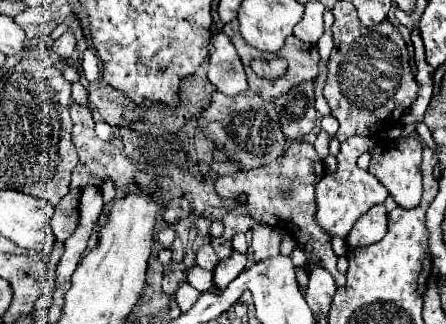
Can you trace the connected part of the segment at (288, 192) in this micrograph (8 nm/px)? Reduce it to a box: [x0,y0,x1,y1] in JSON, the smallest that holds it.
[215,142,345,286]

